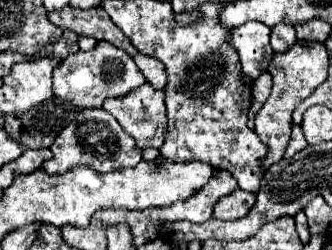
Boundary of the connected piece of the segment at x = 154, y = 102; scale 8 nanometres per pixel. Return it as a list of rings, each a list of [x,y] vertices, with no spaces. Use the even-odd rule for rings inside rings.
[[[143,83],[139,89],[129,91],[125,97],[117,97],[117,99],[107,99],[103,103],[103,109],[109,111],[119,125],[125,129],[125,133],[129,133],[135,141],[139,149],[145,147],[155,147],[159,149],[165,141],[165,133],[167,133],[167,111],[165,111],[165,93],[155,89],[149,83]]]

